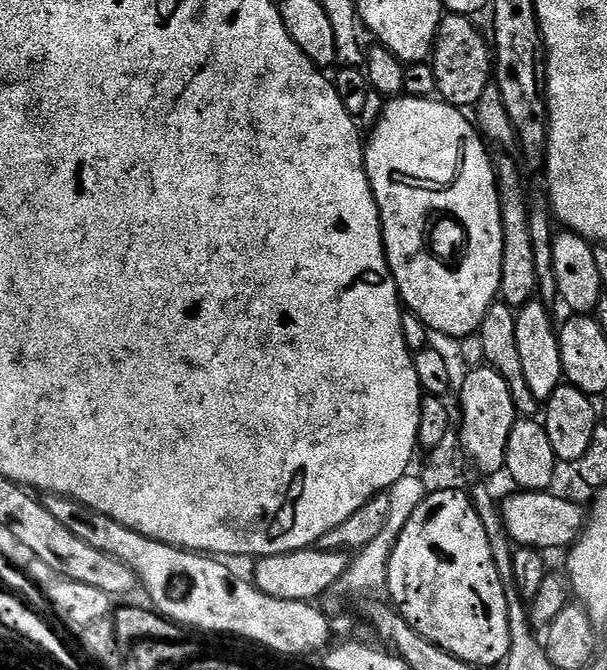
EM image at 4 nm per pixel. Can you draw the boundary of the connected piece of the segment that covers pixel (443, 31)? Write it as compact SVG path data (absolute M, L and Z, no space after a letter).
M445 14L440 19L430 57L439 99L461 110L468 110L479 104L482 94L494 80L493 49L485 33L483 36L472 23L469 17Z

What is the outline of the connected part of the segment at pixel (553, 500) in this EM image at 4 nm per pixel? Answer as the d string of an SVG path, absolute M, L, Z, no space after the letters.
M513 491L513 496L503 498L499 505L501 516L505 522L505 530L513 545L521 548L548 548L571 549L572 545L580 539L586 523L586 508L575 504L572 500L563 500L555 496L555 491L525 492Z

